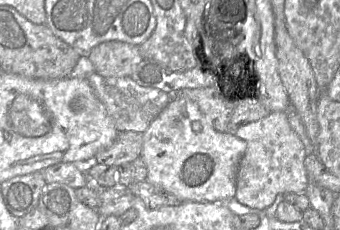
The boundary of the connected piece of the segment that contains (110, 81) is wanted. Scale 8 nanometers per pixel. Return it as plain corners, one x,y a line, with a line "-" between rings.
81,53
70,76
85,79
89,82
119,132
134,131
144,133
150,123
169,104
173,97
162,90
141,86
129,76
104,77
98,74
88,57
88,53

